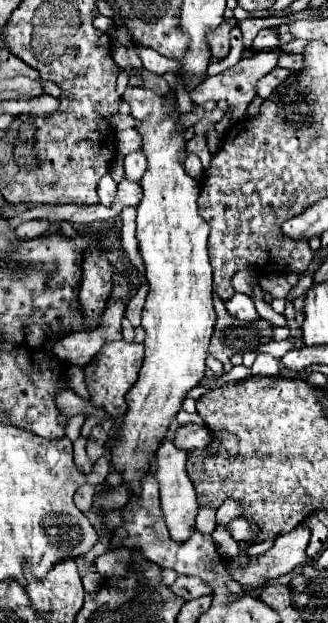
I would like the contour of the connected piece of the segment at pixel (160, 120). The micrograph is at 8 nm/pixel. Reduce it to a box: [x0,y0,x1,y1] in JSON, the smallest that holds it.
[111,88,215,494]

